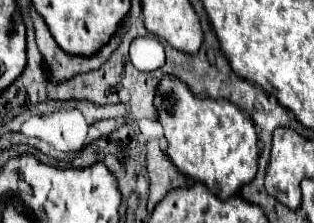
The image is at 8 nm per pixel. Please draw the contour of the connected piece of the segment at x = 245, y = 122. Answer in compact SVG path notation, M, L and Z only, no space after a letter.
M164 77L156 95L156 107L158 107L158 121L164 127L164 135L168 141L166 155L176 165L180 173L186 177L192 177L200 183L204 183L218 199L230 199L234 197L242 185L250 183L256 175L258 167L258 135L252 119L242 113L234 103L228 99L210 99L210 97L196 97L190 93L190 89L178 81Z

